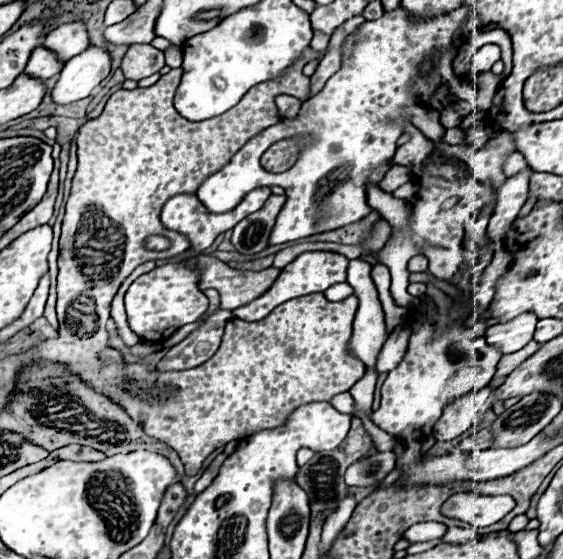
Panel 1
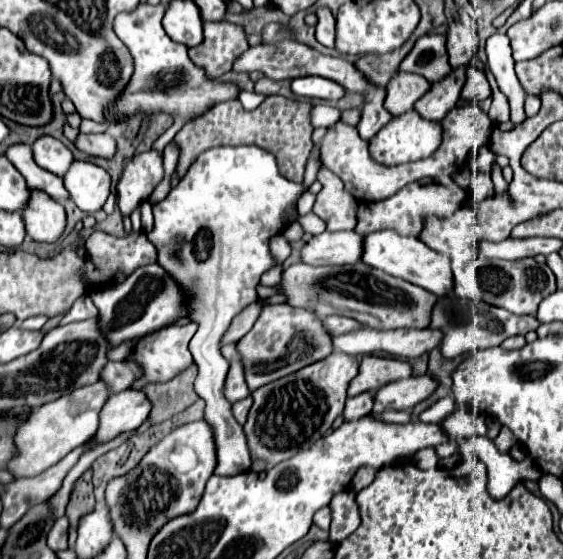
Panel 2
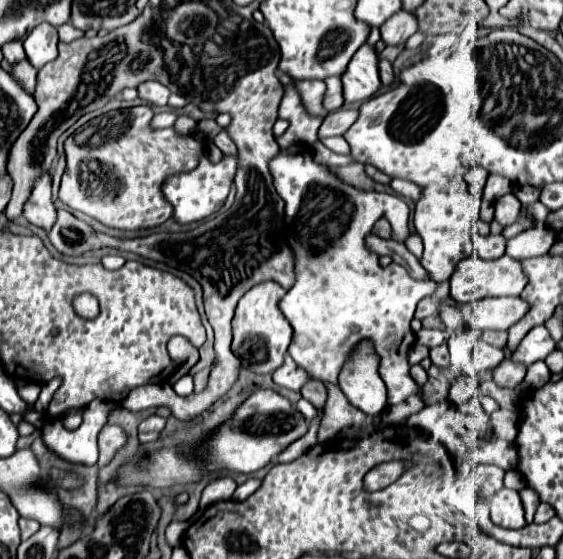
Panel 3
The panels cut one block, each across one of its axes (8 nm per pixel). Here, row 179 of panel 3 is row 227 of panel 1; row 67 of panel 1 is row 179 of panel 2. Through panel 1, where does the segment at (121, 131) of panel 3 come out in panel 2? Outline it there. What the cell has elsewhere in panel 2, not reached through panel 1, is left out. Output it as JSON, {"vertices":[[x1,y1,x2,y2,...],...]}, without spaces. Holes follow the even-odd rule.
{"vertices":[[268,96,256,110,248,112,240,108,238,100,226,100,212,106,206,114,190,120,182,126,182,130,174,136,174,142,180,146,180,160,178,160,178,174,184,176,188,166,212,146,240,146,240,144,254,144,262,146,264,150,272,152,278,158,280,170,288,180,304,182,304,166,310,154,310,136,312,136,312,122,310,122,312,104,310,102,294,102,284,96]]}

